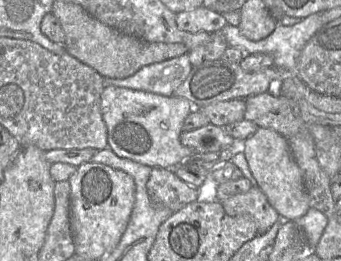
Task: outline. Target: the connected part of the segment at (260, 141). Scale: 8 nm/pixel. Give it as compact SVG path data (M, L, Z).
M258 127L252 136L238 143L239 145L233 147L233 156L238 152L244 153L257 186L265 194L270 205L278 212L281 220L293 222L304 216L311 208L310 198L288 140L274 130Z

